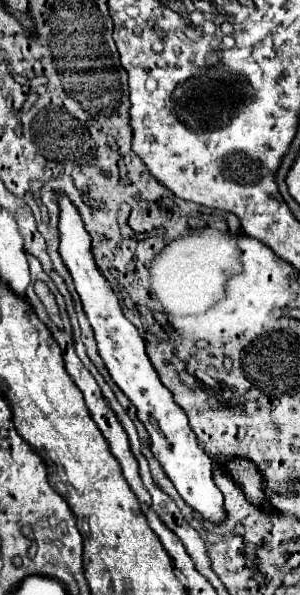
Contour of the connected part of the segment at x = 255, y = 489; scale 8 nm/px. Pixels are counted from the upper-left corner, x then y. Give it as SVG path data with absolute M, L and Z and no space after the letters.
M231 460L227 468L235 476L235 480L241 484L249 502L267 504L265 492L261 486L261 474L255 470L255 466L249 460Z

